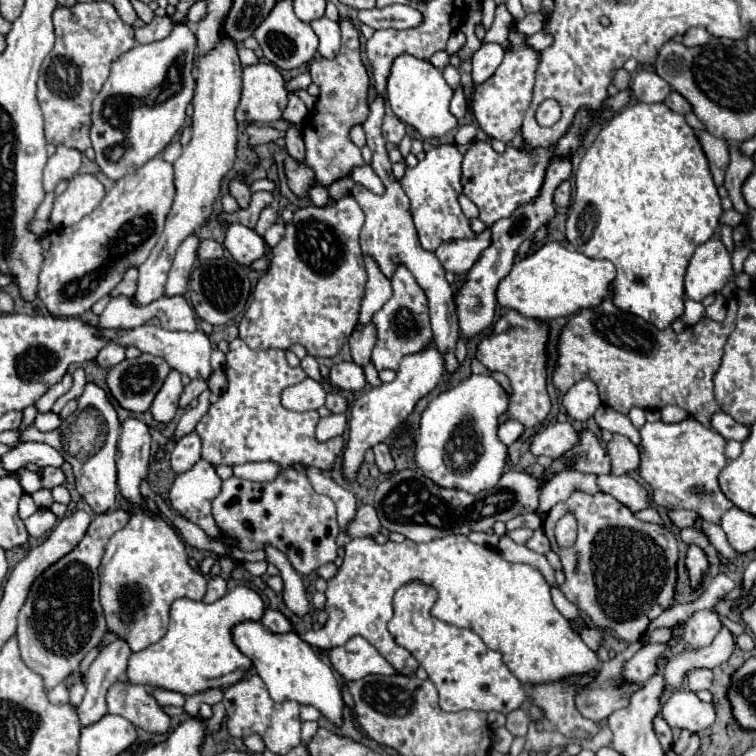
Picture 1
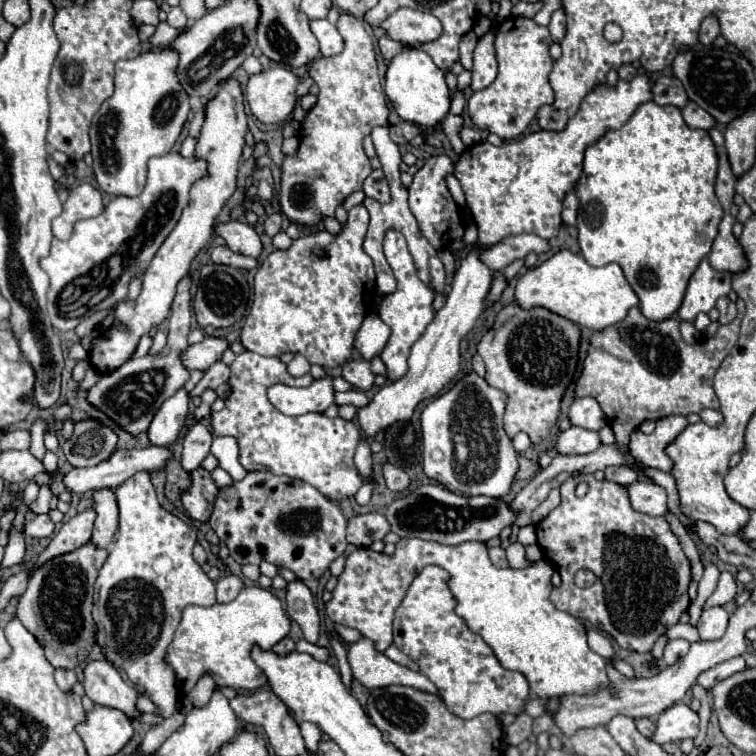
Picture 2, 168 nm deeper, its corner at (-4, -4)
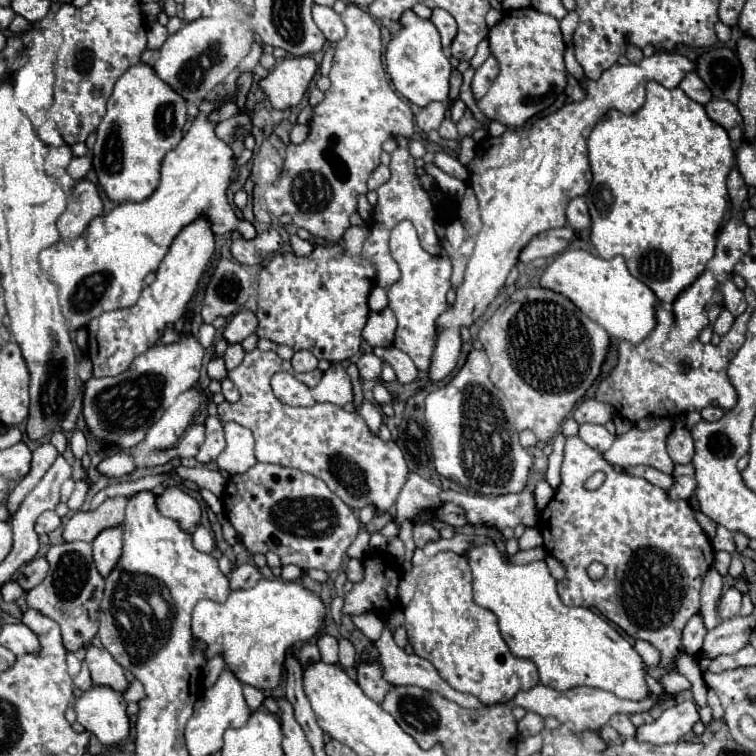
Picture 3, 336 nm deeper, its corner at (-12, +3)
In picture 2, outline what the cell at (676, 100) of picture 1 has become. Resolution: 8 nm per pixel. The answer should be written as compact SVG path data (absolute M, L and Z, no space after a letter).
M688 102L684 108L682 108L682 116L684 116L684 122L690 126L690 128L702 128L702 130L710 130L712 126L716 126L714 118L702 110L698 104L694 102Z

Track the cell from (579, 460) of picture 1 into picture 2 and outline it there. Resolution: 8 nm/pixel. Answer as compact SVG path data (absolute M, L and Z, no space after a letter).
M610 466L604 470L604 476L606 476L606 480L622 484L622 486L628 486L636 480L636 472L626 468L626 466Z

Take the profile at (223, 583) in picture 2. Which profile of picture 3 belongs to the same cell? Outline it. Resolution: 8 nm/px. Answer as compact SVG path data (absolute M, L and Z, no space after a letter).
M240 565L240 567L234 567L232 573L228 575L230 577L230 589L252 589L260 579L260 569L256 565Z

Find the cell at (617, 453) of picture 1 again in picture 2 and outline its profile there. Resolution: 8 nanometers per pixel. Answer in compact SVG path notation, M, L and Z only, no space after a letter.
M738 300L736 306L738 316L730 324L720 326L716 336L694 344L682 340L676 318L652 322L644 318L638 308L630 308L624 320L592 334L582 374L576 380L574 398L594 396L600 402L620 448L622 440L644 420L658 420L670 414L688 416L704 408L720 408L712 378L738 340L744 302Z

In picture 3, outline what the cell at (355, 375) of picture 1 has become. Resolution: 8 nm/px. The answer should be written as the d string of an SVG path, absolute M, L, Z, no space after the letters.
M368 353L368 355L360 357L358 369L360 369L360 377L362 379L380 379L382 361L374 353Z

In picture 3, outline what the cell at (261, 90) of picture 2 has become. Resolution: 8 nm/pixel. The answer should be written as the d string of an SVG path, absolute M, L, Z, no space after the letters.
M312 55L286 57L270 71L266 79L260 81L260 87L274 109L296 107L302 101L316 69L318 65Z

